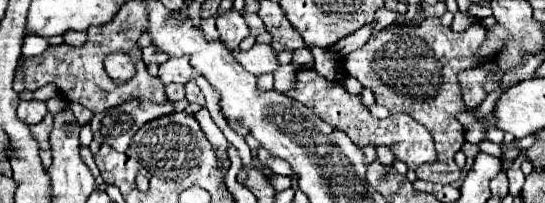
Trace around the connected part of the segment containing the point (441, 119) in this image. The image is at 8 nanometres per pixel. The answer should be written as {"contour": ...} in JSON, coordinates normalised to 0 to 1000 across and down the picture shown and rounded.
{"contour":[[[783,84],[776,123],[769,133],[728,133],[714,123],[706,153],[699,153],[692,182],[681,182],[662,241],[640,261],[640,281],[629,300],[629,340],[655,379],[666,429],[677,429],[688,458],[688,498],[695,517],[706,517],[717,557],[747,557],[754,567],[765,606],[783,626],[783,645],[794,675],[798,734],[802,734],[802,793],[783,803],[761,833],[767,882],[791,892],[811,911],[828,906],[846,872],[846,833],[835,798],[835,754],[850,724],[850,616],[831,576],[835,557],[850,557],[850,498],[842,488],[842,419],[839,419],[839,360],[846,340],[864,340],[879,320],[875,241],[883,232],[886,192],[894,182],[894,143],[883,113],[868,113],[846,163],[828,153],[824,133],[813,133],[802,84]]]}

